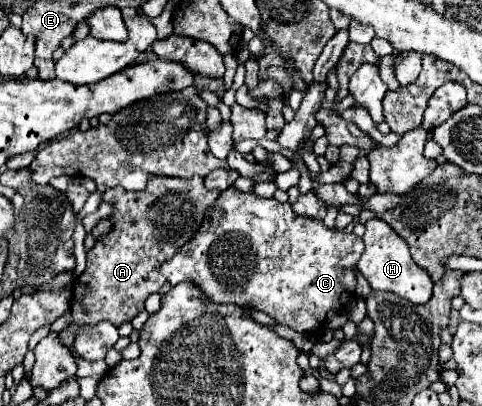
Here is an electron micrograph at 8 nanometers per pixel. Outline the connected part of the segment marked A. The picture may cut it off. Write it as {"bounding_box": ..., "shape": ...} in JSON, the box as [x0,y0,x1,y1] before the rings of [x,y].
{"bounding_box":[59,176,219,354],"shape":[[[149,176],[149,182],[143,190],[139,192],[129,192],[121,186],[109,188],[103,194],[103,202],[113,206],[113,212],[109,220],[113,222],[113,228],[109,234],[101,236],[91,250],[87,250],[87,268],[85,272],[77,278],[73,284],[73,300],[71,300],[71,314],[73,322],[59,332],[59,340],[63,346],[67,346],[73,354],[73,342],[77,336],[77,330],[81,326],[89,324],[99,324],[109,320],[113,326],[119,326],[125,320],[133,320],[139,310],[143,310],[145,300],[149,294],[157,292],[167,280],[159,272],[161,264],[173,258],[179,248],[189,244],[197,230],[201,228],[205,220],[205,212],[215,204],[219,192],[209,192],[203,186],[201,176],[193,176],[191,180],[181,180],[181,178],[165,178],[165,176]]]}

